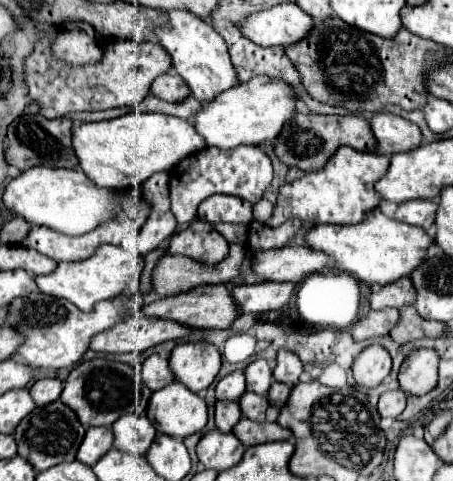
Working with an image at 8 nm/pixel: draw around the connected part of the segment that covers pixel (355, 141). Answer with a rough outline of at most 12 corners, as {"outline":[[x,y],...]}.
{"outline":[[297,112],[275,142],[289,168],[321,170],[341,146],[375,152],[363,116]]}

